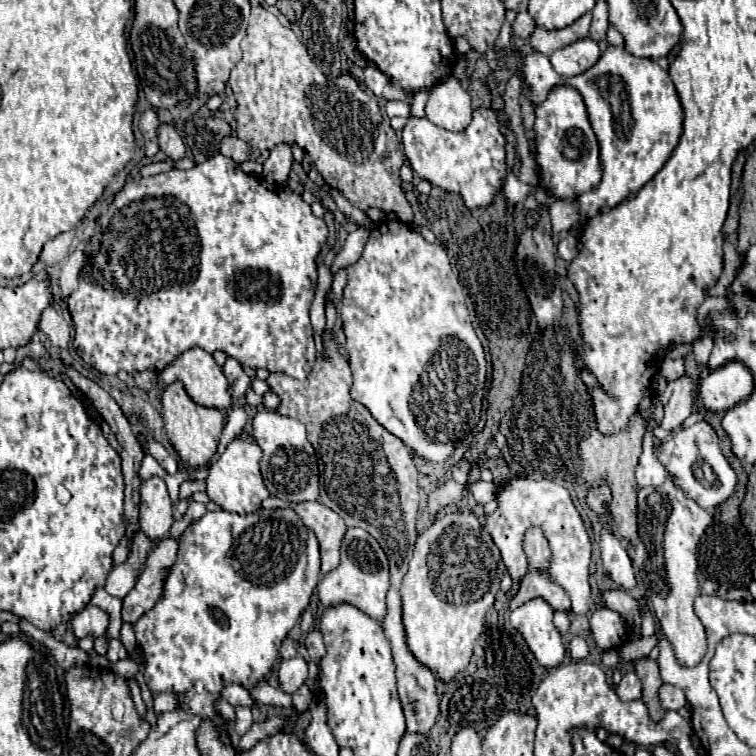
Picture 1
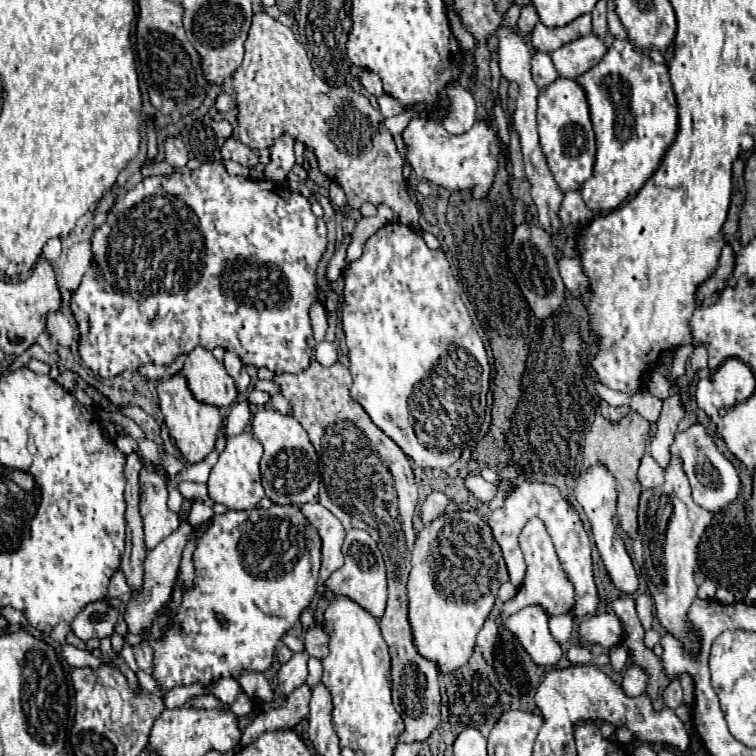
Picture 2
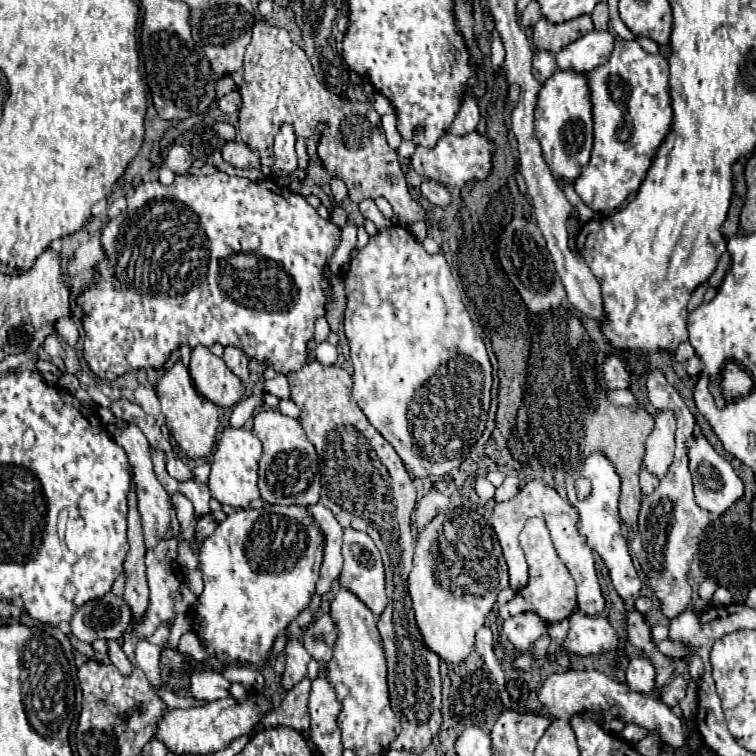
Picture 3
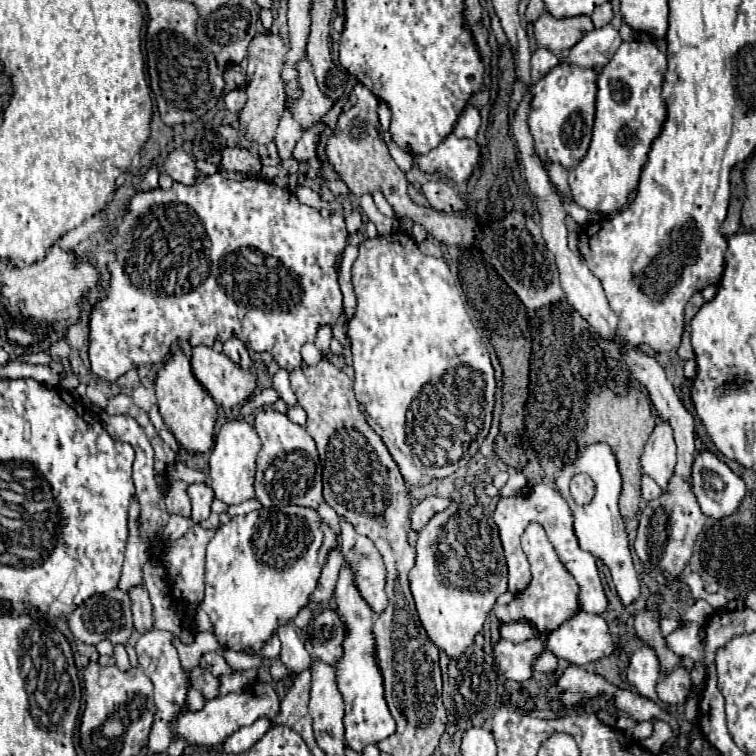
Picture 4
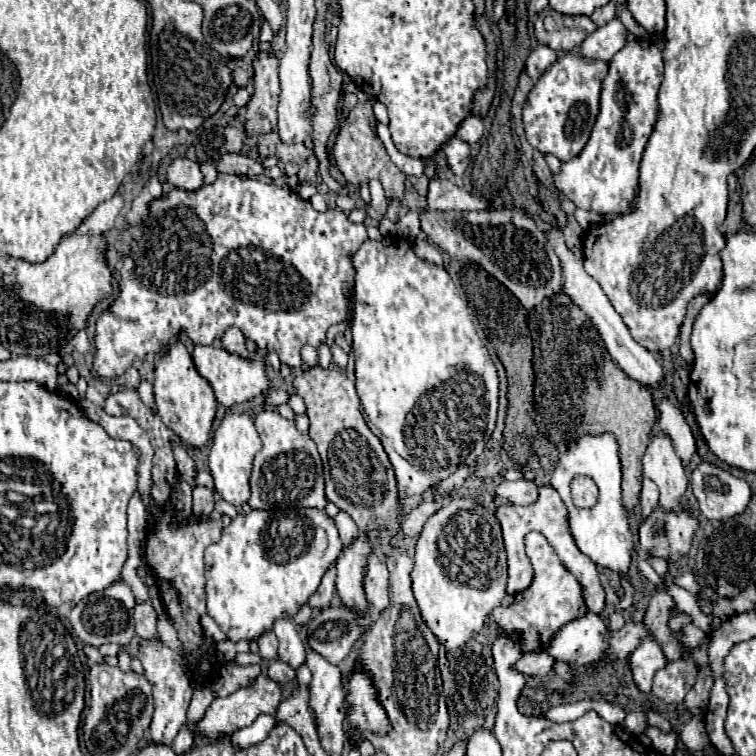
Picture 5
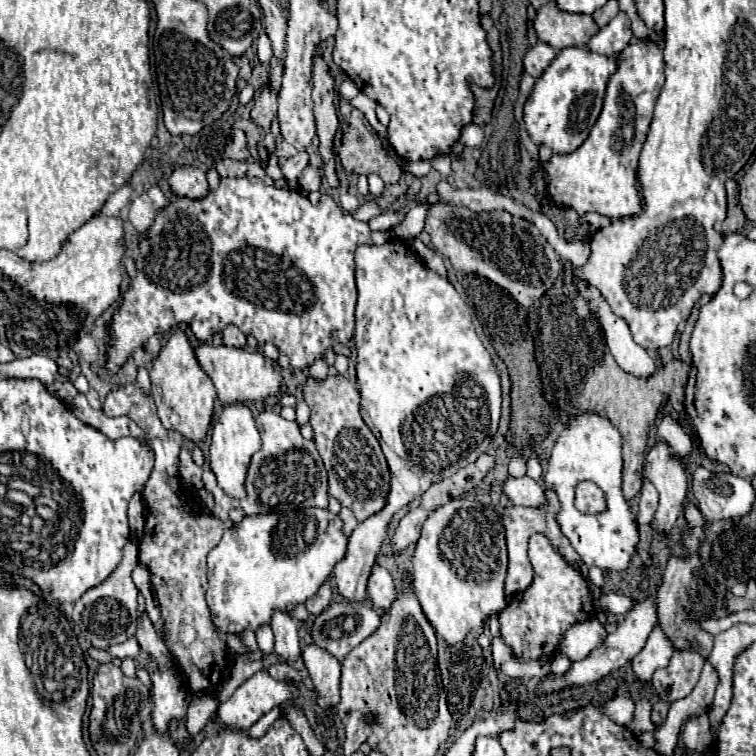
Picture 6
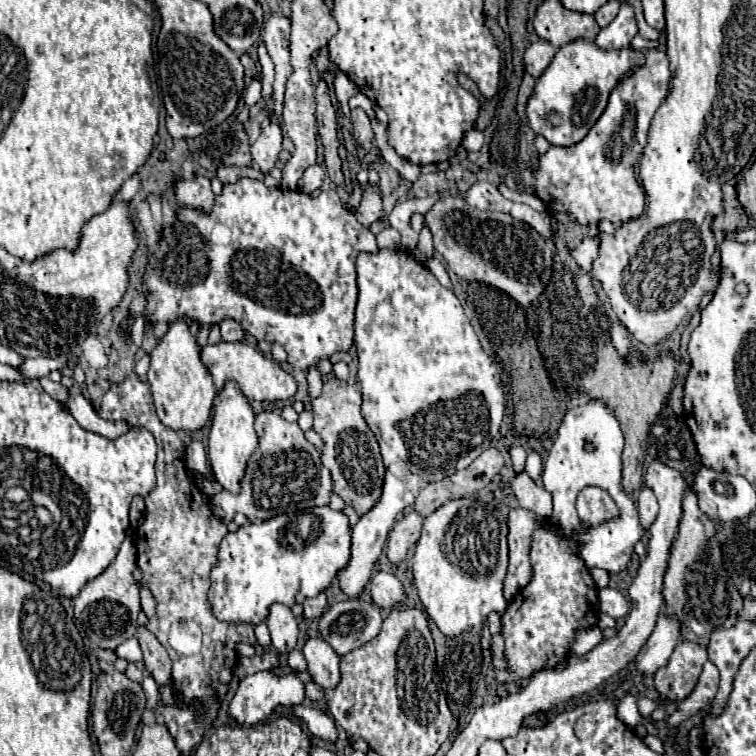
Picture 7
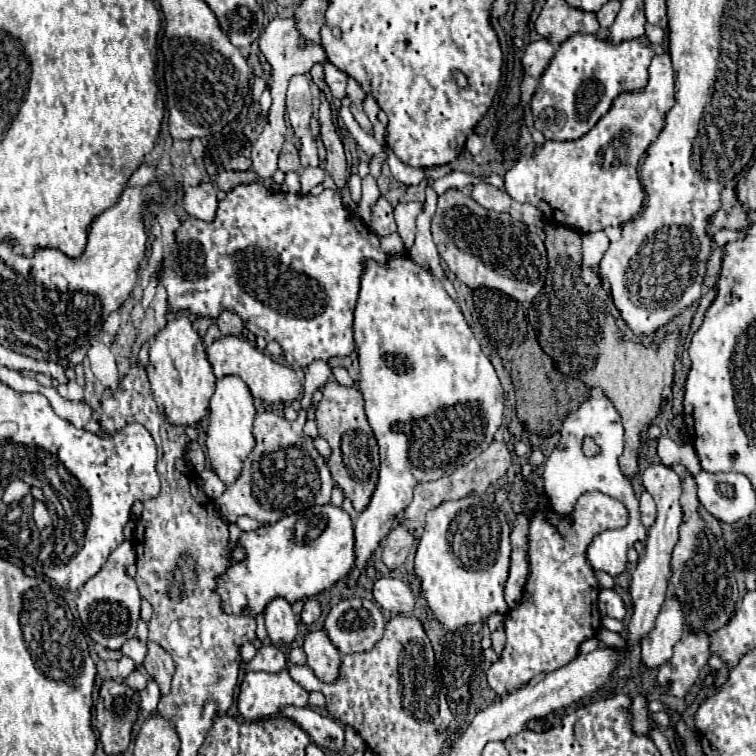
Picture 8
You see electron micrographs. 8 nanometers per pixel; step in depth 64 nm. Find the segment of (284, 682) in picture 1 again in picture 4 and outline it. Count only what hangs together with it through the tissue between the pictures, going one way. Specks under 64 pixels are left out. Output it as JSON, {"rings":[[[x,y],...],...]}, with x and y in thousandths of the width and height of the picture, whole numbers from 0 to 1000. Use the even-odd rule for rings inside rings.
{"rings":[[[373,825],[365,833],[370,849],[373,849],[373,860],[370,860],[370,873],[381,881],[381,886],[386,892],[399,889],[402,884],[410,881],[410,868],[399,852],[399,847],[394,844],[394,839],[389,836],[389,831],[384,825]]]}

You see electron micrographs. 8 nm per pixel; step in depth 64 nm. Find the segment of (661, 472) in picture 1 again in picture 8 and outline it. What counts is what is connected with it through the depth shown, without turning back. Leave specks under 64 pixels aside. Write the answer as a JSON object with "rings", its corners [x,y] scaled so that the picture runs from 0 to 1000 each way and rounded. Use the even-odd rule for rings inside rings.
{"rings":[[[852,651],[847,656],[847,677],[849,677],[849,693],[854,698],[860,698],[865,693],[865,685],[868,685],[868,667],[857,651]]]}

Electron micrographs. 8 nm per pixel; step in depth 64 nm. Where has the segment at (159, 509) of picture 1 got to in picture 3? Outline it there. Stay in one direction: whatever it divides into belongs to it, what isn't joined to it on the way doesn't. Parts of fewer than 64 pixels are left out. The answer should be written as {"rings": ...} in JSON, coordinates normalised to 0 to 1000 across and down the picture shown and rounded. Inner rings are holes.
{"rings":[[[167,558],[164,566],[159,566],[153,561],[143,561],[143,571],[169,598],[169,608],[172,608],[172,616],[175,616],[175,638],[180,640],[183,677],[185,677],[185,685],[188,685],[190,720],[193,720],[193,725],[206,725],[209,717],[217,712],[220,698],[225,693],[225,667],[222,667],[222,651],[217,648],[217,643],[209,638],[209,632],[204,627],[198,587],[196,587],[190,571],[175,558]]]}

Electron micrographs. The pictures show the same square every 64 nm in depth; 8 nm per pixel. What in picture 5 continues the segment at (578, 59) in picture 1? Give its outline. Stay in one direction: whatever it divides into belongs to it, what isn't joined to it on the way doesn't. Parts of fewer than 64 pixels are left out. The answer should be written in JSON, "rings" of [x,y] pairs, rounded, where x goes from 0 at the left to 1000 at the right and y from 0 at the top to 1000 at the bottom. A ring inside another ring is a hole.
{"rings":[[[812,24],[802,34],[783,42],[767,61],[767,71],[775,77],[794,77],[799,82],[807,82],[810,74],[828,61],[828,34],[820,29],[820,24]]]}

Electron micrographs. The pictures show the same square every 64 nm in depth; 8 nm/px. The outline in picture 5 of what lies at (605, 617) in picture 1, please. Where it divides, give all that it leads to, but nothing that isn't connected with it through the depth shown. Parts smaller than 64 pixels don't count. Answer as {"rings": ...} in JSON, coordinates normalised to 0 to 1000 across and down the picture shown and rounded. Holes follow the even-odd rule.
{"rings":[[[778,812],[741,831],[725,854],[725,865],[767,884],[799,865],[799,857],[804,857],[804,841],[807,836],[802,823],[791,812]]]}

